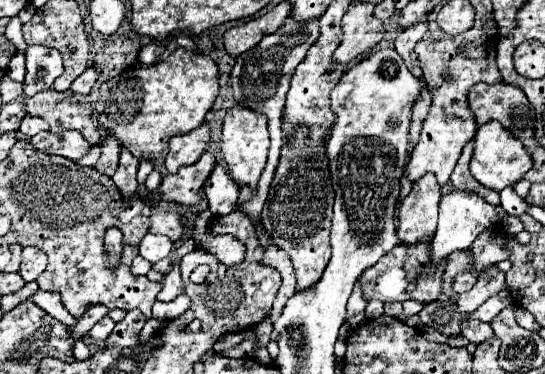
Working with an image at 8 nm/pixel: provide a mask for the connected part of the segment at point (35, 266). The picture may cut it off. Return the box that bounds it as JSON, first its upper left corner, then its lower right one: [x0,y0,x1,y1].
[20,246,48,282]

